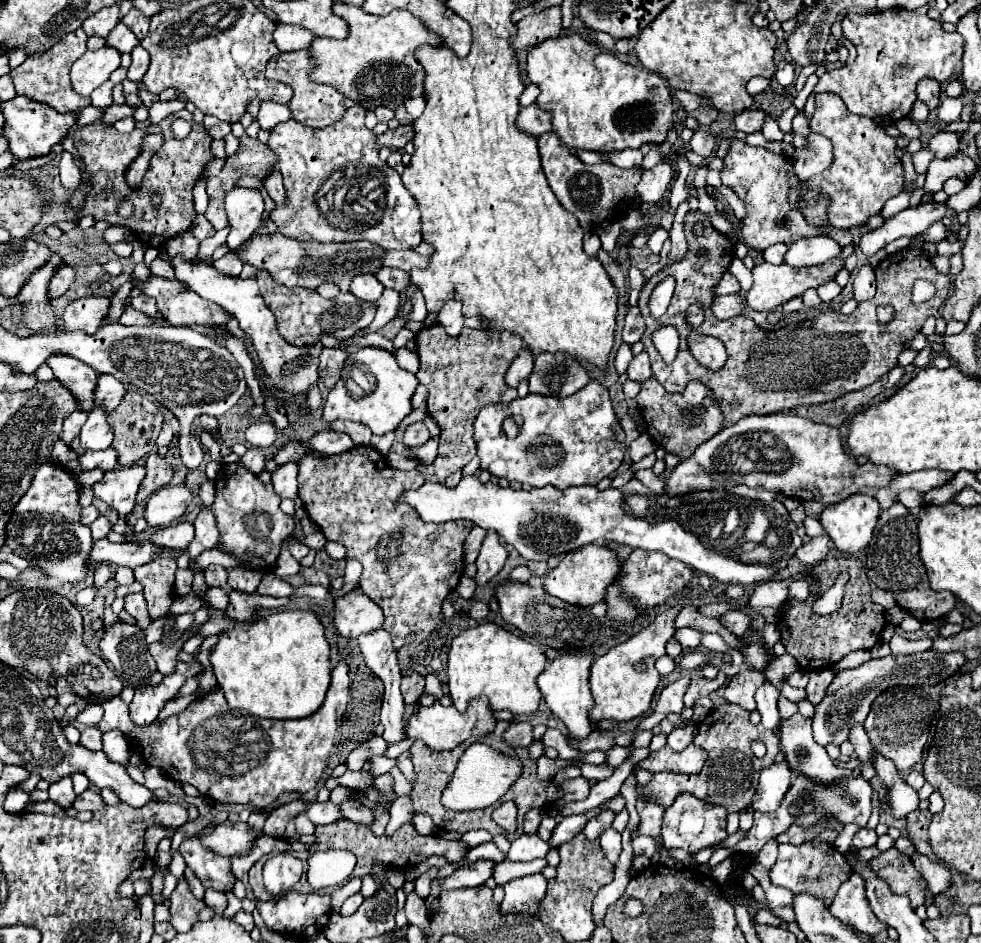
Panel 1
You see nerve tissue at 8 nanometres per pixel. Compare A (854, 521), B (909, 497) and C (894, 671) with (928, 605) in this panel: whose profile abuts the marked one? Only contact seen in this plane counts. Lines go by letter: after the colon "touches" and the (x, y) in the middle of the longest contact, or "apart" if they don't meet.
A: touches (873, 530)
B: touches (903, 505)
C: apart

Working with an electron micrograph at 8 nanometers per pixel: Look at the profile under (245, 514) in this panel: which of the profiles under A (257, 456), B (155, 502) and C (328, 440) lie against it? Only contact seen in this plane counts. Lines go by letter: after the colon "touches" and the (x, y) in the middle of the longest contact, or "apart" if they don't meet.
A: touches (248, 469)
B: apart
C: apart

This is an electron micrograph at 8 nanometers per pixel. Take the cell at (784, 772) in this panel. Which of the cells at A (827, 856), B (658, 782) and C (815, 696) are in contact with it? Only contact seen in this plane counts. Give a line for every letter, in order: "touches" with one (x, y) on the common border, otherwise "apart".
A: apart
B: touches (758, 780)
C: apart

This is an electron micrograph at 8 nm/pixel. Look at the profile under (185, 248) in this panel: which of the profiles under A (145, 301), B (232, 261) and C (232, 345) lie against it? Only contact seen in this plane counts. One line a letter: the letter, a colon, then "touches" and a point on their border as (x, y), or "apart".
A: apart
B: apart
C: apart

